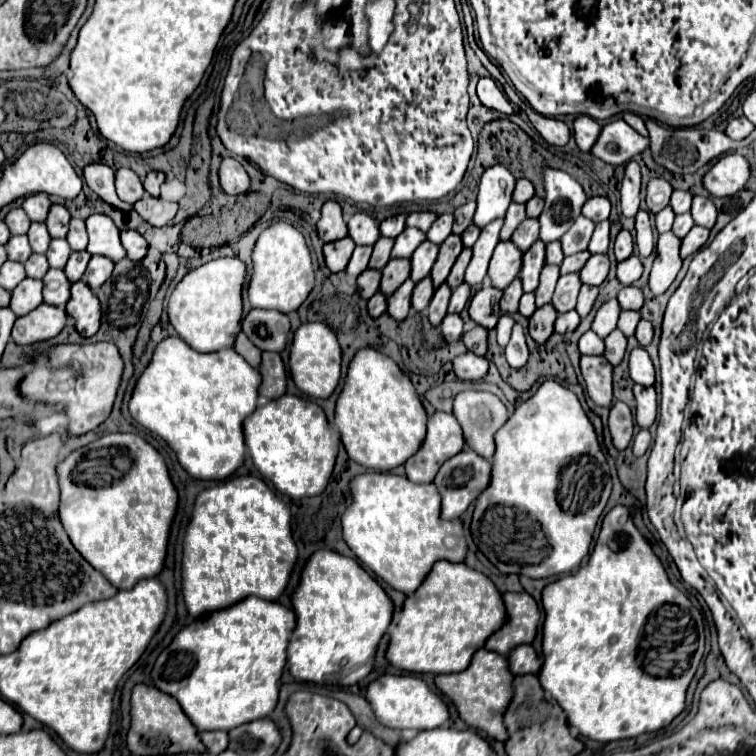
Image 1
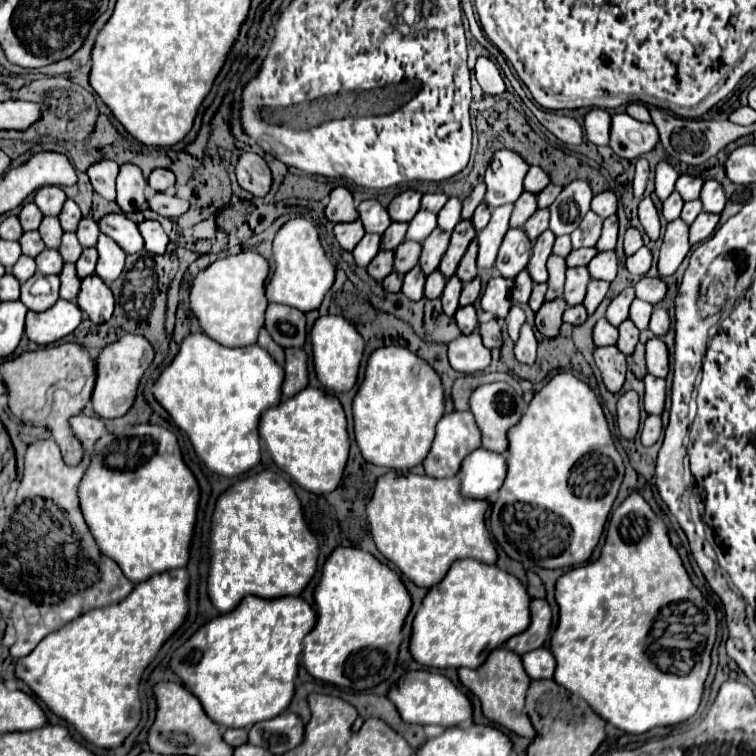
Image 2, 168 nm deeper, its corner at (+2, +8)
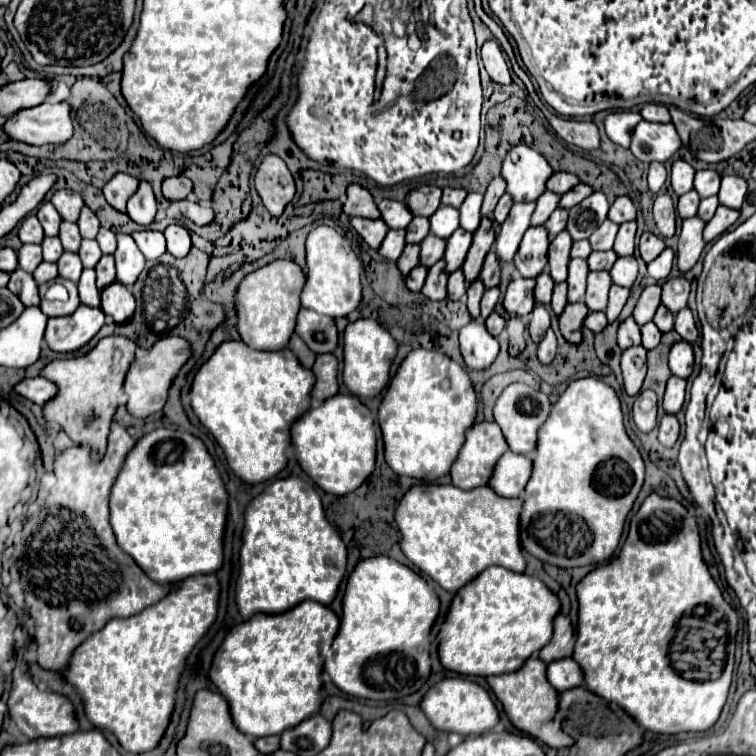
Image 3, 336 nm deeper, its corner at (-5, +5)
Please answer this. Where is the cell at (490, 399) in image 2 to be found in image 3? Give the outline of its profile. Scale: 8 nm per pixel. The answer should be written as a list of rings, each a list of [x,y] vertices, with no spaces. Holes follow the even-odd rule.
[[[512,383],[500,395],[500,399],[494,407],[494,419],[500,425],[500,429],[504,431],[504,437],[514,453],[534,455],[536,453],[536,433],[542,427],[542,423],[548,419],[550,411],[552,411],[552,403],[546,393],[536,391],[524,383]]]

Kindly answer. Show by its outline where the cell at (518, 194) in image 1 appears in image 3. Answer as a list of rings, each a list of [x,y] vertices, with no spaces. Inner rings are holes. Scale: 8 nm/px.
[[[554,173],[550,179],[548,179],[548,191],[554,191],[558,195],[564,195],[568,193],[572,187],[576,187],[580,183],[580,179],[572,173]]]

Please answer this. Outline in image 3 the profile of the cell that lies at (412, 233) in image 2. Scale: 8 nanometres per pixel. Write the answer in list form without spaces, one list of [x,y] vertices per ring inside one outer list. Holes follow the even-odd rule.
[[[442,205],[432,217],[430,217],[430,233],[438,235],[442,239],[448,239],[452,231],[460,227],[460,211],[450,205]]]

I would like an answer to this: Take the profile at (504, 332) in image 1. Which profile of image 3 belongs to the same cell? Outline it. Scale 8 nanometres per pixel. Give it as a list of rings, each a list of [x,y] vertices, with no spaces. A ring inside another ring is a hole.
[[[536,303],[534,311],[530,315],[530,323],[528,323],[528,331],[530,331],[532,341],[540,343],[540,339],[544,339],[548,329],[550,329],[550,311],[546,305]]]

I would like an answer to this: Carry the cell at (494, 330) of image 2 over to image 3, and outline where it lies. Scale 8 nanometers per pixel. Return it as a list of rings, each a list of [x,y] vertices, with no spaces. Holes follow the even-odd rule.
[[[512,315],[508,319],[506,333],[510,337],[510,355],[518,357],[524,351],[524,347],[526,347],[526,323],[522,321],[522,317]]]

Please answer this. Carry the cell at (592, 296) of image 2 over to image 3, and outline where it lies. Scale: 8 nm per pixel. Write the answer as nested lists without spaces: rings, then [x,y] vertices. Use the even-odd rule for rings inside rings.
[[[612,285],[610,287],[610,301],[608,301],[608,309],[606,309],[608,323],[614,323],[618,319],[618,315],[624,309],[628,297],[630,297],[630,289],[620,287],[620,285]]]

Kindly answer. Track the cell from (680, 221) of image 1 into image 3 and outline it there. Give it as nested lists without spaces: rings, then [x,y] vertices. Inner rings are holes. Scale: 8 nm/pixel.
[[[708,197],[708,199],[702,199],[700,201],[700,209],[698,209],[698,217],[704,219],[704,221],[710,221],[716,213],[716,207],[718,207],[718,197]]]

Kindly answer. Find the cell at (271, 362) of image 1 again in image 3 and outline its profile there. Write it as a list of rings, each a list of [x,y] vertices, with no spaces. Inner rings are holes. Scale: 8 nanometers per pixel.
[[[322,353],[316,357],[316,387],[312,391],[314,399],[326,401],[338,393],[338,363],[340,361],[332,353]]]

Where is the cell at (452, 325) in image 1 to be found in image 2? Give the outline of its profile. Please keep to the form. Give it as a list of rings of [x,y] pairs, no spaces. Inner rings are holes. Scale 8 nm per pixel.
[[[459,306],[455,312],[455,322],[463,334],[471,334],[477,328],[477,314],[473,306]]]

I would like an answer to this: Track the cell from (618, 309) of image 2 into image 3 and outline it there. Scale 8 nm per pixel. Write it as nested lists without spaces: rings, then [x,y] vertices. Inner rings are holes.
[[[650,285],[642,291],[638,305],[634,309],[634,319],[638,325],[650,323],[652,315],[656,315],[656,307],[660,307],[660,285]]]

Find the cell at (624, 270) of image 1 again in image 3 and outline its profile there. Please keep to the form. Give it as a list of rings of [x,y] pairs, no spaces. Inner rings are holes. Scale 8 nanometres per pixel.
[[[668,249],[668,251],[664,251],[664,255],[660,255],[658,259],[648,263],[650,277],[654,277],[658,281],[664,281],[670,275],[670,271],[672,271],[672,263],[674,263],[674,251]]]

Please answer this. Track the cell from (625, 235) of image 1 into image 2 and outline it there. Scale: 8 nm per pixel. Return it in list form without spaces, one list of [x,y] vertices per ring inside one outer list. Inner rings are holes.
[[[629,226],[629,228],[627,228],[627,232],[625,232],[625,238],[623,238],[625,254],[627,254],[627,256],[631,256],[631,254],[635,254],[641,246],[643,246],[643,240],[641,240],[639,230],[637,230],[637,228],[633,228],[633,226]]]

